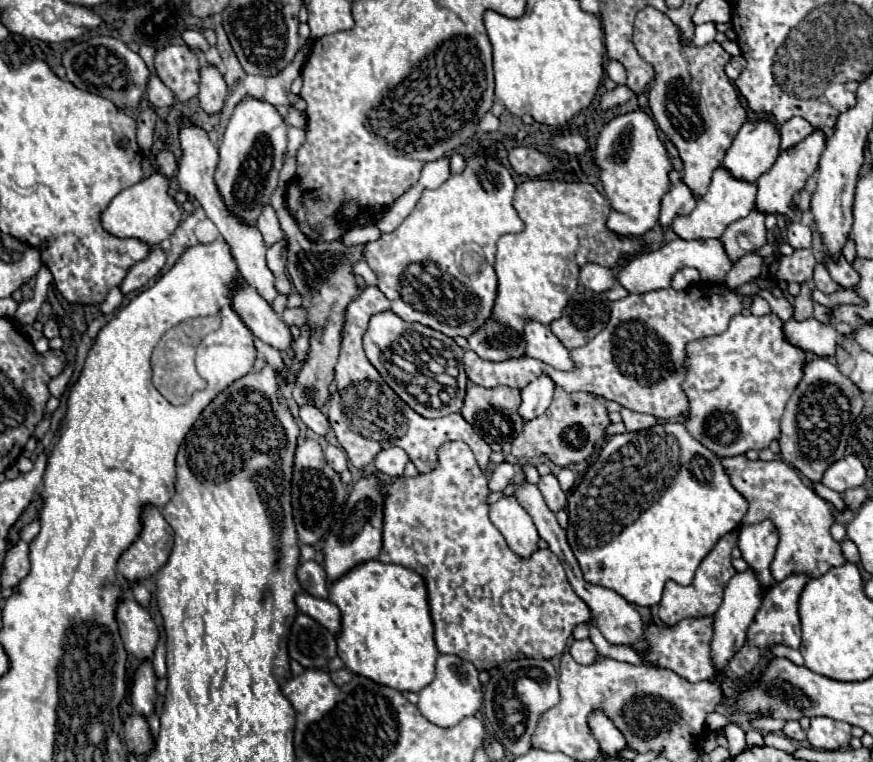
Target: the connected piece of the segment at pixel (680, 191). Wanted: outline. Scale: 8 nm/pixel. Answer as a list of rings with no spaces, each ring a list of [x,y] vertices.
[[[680,180],[676,186],[672,186],[664,198],[662,198],[662,210],[660,210],[660,224],[662,226],[670,226],[672,220],[676,216],[684,216],[690,214],[696,206],[696,196],[692,194],[692,190],[688,190],[688,186]]]

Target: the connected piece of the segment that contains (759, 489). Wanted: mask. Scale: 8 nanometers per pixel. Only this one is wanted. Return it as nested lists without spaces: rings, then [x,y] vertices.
[[[746,456],[722,458],[722,464],[728,470],[734,488],[750,502],[750,508],[740,526],[756,524],[764,518],[772,520],[772,524],[776,526],[780,544],[776,550],[772,576],[778,582],[782,582],[790,574],[808,574],[810,578],[816,578],[830,568],[842,566],[846,562],[840,544],[830,536],[830,526],[834,524],[830,506],[802,482],[798,472],[790,464],[784,464],[782,460],[752,462]]]

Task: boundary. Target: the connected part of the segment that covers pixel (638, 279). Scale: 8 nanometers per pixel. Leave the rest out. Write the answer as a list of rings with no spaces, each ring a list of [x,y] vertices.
[[[676,238],[668,244],[664,244],[656,252],[642,252],[642,254],[634,256],[632,260],[624,262],[620,268],[620,274],[618,274],[618,282],[632,294],[644,294],[650,290],[670,288],[672,276],[676,274],[676,270],[686,268],[686,266],[696,268],[704,282],[720,282],[726,276],[726,272],[730,270],[732,262],[730,262],[728,254],[724,254],[724,246],[720,246],[718,238],[698,238],[696,242],[684,242],[682,238]]]

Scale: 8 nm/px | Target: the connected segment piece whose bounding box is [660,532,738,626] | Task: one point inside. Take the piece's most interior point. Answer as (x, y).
(702, 598)

